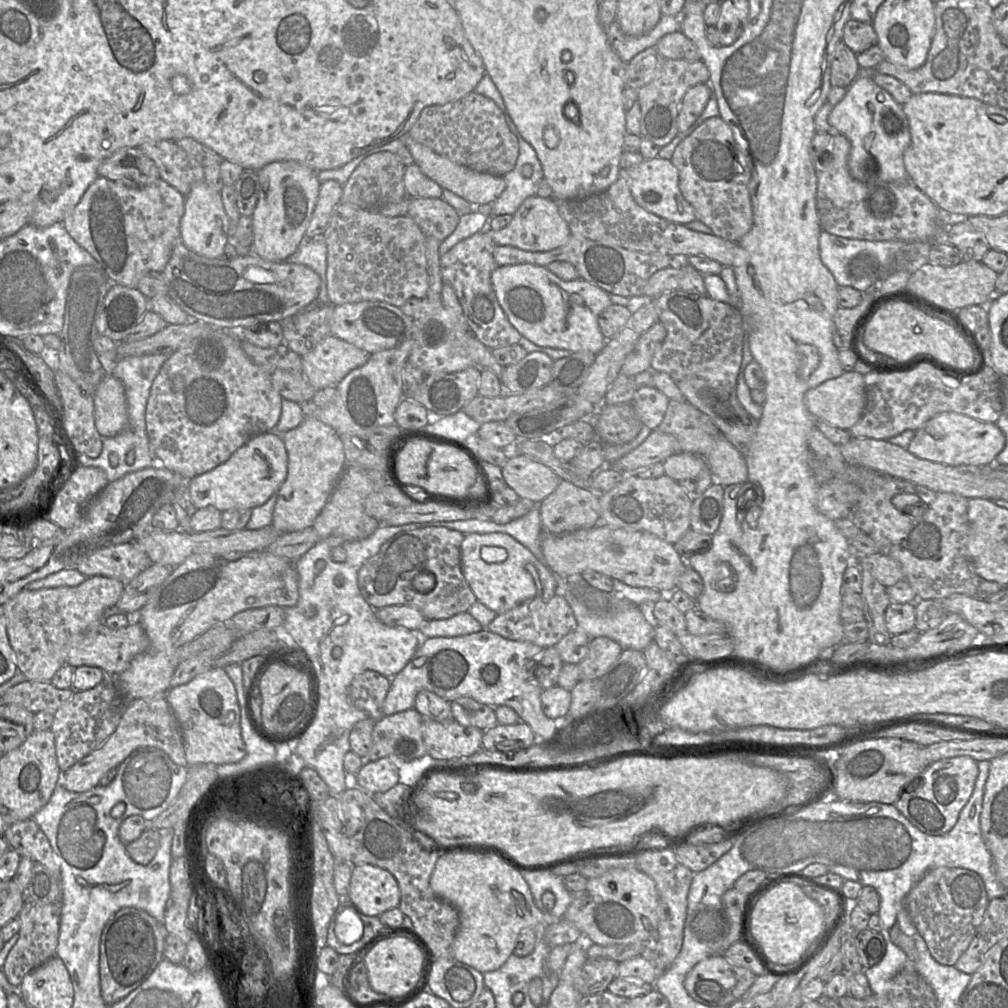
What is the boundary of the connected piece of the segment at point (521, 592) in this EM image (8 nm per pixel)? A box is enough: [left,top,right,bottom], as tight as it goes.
[461,533,561,614]

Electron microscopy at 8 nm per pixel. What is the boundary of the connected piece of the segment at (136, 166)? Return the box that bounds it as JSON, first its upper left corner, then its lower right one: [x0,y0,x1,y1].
[98,147,160,188]

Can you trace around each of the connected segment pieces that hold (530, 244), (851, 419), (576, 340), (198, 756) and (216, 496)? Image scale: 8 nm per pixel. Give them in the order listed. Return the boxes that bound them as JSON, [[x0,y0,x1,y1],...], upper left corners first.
[[486,195,572,252],[804,372,866,430],[491,263,612,355],[166,667,245,766],[188,431,288,512]]

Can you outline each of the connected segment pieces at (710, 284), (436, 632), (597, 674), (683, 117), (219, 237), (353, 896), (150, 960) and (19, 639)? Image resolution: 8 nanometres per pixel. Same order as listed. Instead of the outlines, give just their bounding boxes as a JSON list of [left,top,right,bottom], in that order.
[[703,266,741,310],[419,612,482,638],[577,638,623,680],[677,83,713,133],[180,181,229,258],[348,864,399,916],[100,907,167,1003],[3,576,125,682]]

